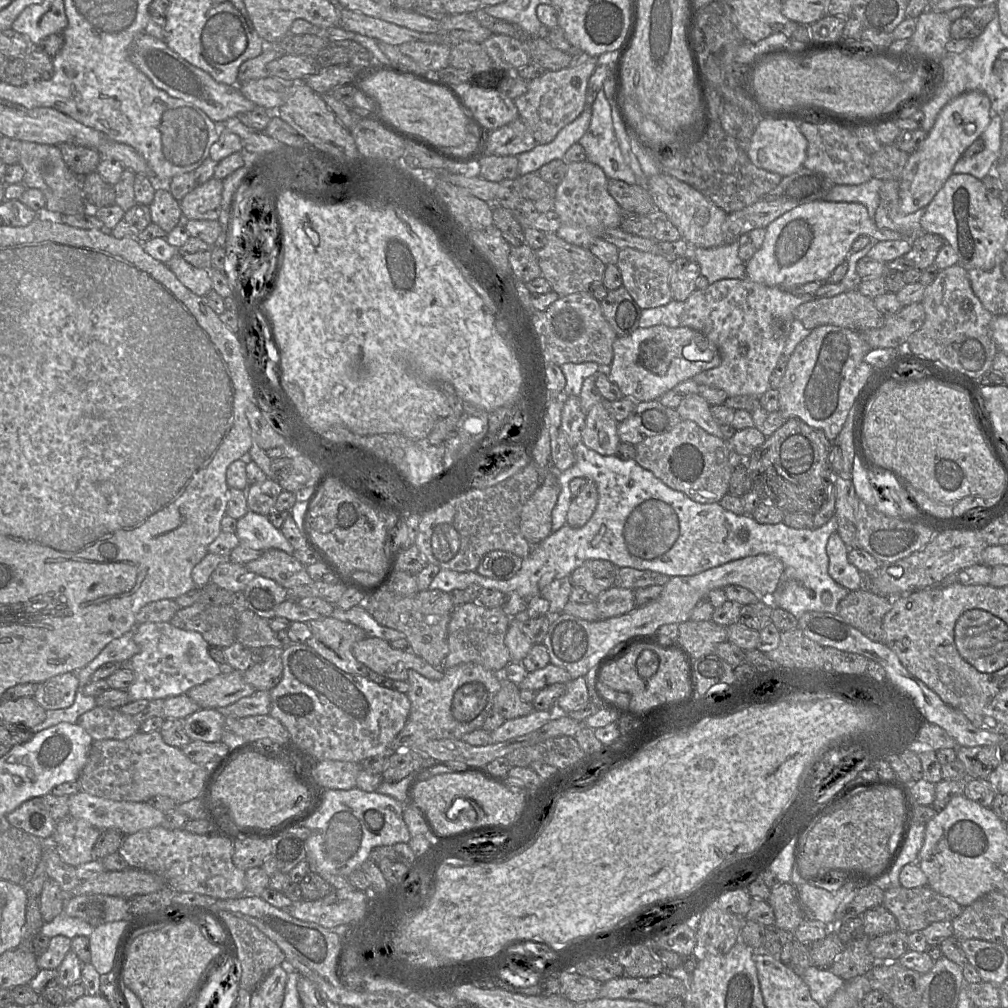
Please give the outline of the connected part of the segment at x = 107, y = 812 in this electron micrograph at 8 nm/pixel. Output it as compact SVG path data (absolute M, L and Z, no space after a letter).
M79 791L69 796L68 807L71 816L87 821L98 830L117 829L125 836L145 828L159 826L164 818L164 812L154 808L145 801L116 801L94 796L84 791Z

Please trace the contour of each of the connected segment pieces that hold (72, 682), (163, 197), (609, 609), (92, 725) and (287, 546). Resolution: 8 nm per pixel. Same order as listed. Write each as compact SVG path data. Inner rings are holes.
M66 672L38 683L33 699L45 710L65 709L74 703L77 690L77 672Z
M158 185L149 209L152 223L167 234L184 221L180 201L173 197L166 185Z
M612 586L594 598L599 618L607 619L636 608L634 590Z
M96 706L82 714L76 723L93 738L93 741L124 740L140 731L140 725L133 717L122 713L118 708Z
M248 512L237 519L235 534L239 538L239 545L259 551L280 549L293 555L295 549L285 538L280 529L274 527L268 516Z

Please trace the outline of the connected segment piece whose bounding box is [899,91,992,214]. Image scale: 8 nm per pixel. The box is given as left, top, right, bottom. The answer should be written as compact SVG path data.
M980 91L966 92L943 107L925 140L909 155L899 178L900 211L903 214L911 214L928 206L953 174L953 168L965 150L988 127L991 117L990 99Z

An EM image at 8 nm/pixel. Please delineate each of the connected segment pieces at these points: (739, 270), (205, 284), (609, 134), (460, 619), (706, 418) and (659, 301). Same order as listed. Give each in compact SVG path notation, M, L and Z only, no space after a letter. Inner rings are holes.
M735 239L712 248L690 247L689 256L700 266L700 273L713 284L722 279L747 278L745 262L738 256L739 243Z
M178 253L167 263L179 281L198 296L205 296L213 289L211 272L196 268Z
M601 89L592 104L590 126L579 140L586 152L586 160L599 166L608 179L636 184L632 169L626 164L612 122L612 111Z
M466 602L463 605L454 607L447 629L448 654L442 667L436 668L443 668L444 670L463 663L475 663L494 673L501 674L511 663L509 651L505 645L505 635L509 623L510 618L504 614L500 607L485 608L476 602Z
M699 394L686 397L676 408L682 420L691 420L711 435L722 438L721 427L711 414L711 405Z
M622 248L616 265L621 272L622 286L641 310L664 306L673 300L669 283L671 262L667 258Z

